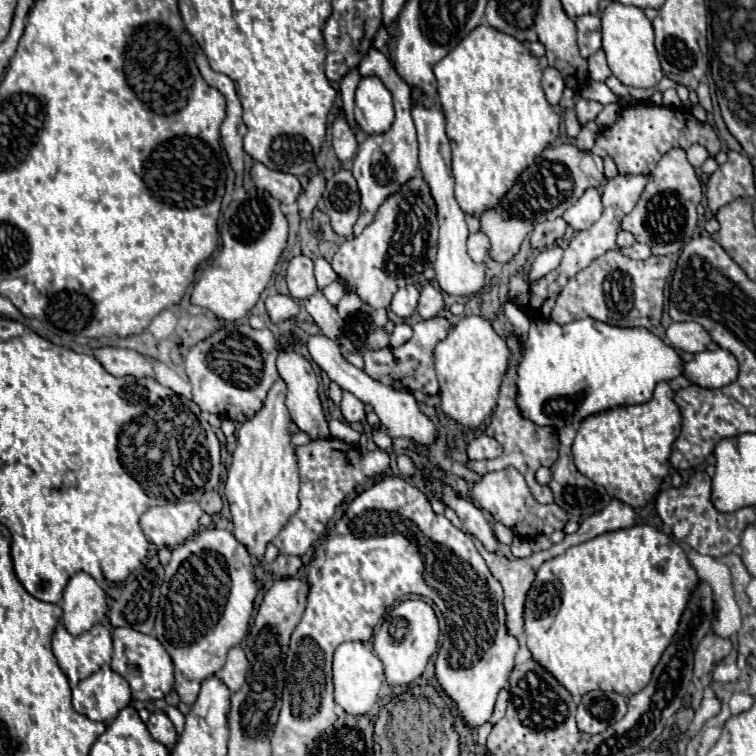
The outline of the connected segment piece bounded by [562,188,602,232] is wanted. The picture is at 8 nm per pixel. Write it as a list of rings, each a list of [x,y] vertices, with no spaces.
[[[588,188],[588,192],[584,192],[584,196],[572,208],[568,208],[562,218],[570,224],[570,228],[580,232],[592,226],[600,216],[602,216],[600,194],[596,188]]]

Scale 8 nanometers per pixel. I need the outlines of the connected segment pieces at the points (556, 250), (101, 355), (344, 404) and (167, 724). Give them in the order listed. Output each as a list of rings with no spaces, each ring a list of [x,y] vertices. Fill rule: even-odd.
[[[552,246],[552,248],[542,250],[534,258],[534,262],[530,264],[530,276],[536,280],[536,278],[546,276],[548,272],[556,270],[560,266],[560,262],[562,262],[562,254],[564,254],[564,250],[560,246]]]
[[[98,348],[96,358],[112,376],[134,376],[134,378],[156,378],[154,364],[134,350],[122,348]]]
[[[344,392],[344,398],[340,402],[340,410],[342,410],[346,422],[360,422],[360,420],[364,420],[364,404],[350,392]]]
[[[154,712],[150,716],[150,720],[146,722],[148,726],[148,732],[152,734],[154,740],[158,740],[160,744],[164,746],[170,746],[176,742],[176,730],[174,730],[174,724],[170,722],[170,718],[164,714],[164,712]]]

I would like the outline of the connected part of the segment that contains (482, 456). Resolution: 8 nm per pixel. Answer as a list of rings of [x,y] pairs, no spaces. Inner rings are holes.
[[[478,436],[468,444],[468,458],[470,460],[490,460],[490,458],[498,458],[502,454],[500,444],[490,438],[490,436]]]

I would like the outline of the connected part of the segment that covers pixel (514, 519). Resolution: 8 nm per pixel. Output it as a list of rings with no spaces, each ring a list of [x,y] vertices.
[[[504,468],[500,472],[484,474],[482,480],[472,488],[472,496],[482,510],[488,510],[498,522],[508,526],[514,536],[526,540],[534,540],[538,534],[550,536],[554,530],[562,530],[568,522],[566,512],[558,504],[536,504],[532,494],[528,492],[524,476],[520,476],[516,468]]]

